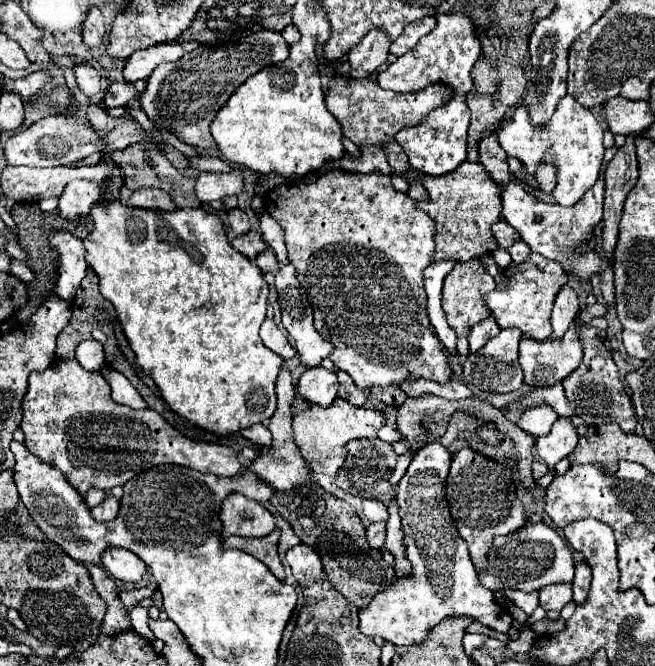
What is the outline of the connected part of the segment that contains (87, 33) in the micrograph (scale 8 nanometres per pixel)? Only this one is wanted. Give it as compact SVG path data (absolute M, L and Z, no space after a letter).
M91 9L85 25L83 25L83 43L87 47L103 47L105 43L105 23L99 9Z

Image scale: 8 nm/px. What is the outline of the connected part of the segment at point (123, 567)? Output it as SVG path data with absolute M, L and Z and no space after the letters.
M107 549L103 553L103 569L123 583L139 583L147 573L147 565L127 549Z

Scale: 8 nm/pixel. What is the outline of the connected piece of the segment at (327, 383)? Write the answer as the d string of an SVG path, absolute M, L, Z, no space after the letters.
M311 367L307 369L297 385L297 393L303 395L309 403L327 407L333 403L333 399L337 397L339 391L339 381L337 381L337 373L329 371L325 367Z

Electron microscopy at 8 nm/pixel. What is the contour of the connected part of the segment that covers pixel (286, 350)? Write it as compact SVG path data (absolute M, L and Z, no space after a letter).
M265 319L265 321L263 321L263 325L261 325L261 339L263 339L263 343L265 343L271 351L275 351L277 355L281 355L283 359L291 359L291 357L295 355L295 351L293 351L293 347L289 345L285 333L283 333L271 319Z

